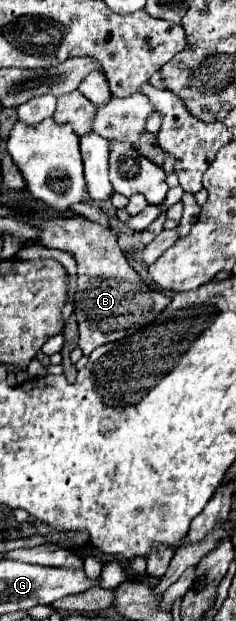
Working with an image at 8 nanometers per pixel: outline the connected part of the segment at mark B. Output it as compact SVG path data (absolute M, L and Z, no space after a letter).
M82 216L72 218L52 218L52 220L30 220L40 228L38 240L46 248L60 248L70 252L78 264L78 290L74 296L74 314L78 318L80 340L78 348L88 356L94 348L126 338L132 330L150 324L158 312L170 302L162 292L146 286L134 268L124 258L118 248L116 236L118 230L102 228L94 222L88 222Z

